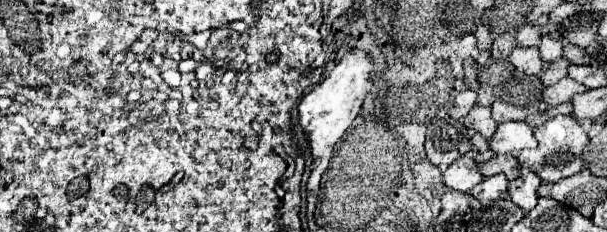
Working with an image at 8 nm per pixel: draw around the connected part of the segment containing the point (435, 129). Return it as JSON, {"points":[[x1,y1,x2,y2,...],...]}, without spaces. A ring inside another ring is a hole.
{"points":[[452,116,434,118,426,132,426,154,434,166,446,168,450,162,472,150,466,126]]}

